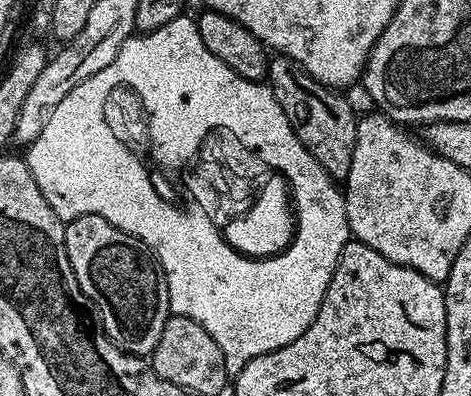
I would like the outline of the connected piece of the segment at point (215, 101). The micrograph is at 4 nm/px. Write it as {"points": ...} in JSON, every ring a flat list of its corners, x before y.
{"points":[[179,16,173,18,168,20,168,24,164,24,160,28,127,38,120,48,120,52,116,52,112,64,108,64,108,68,100,68,100,72,88,76,88,80,76,84,76,88,72,88,72,92,68,92,68,96,64,96,64,100,60,100,60,104,56,104,56,108,51,112,38,137,29,143,28,150,30,152,26,152,24,157,26,166,32,172,40,192,44,192,44,200,48,200,48,204,52,204,56,216,69,220,79,218,85,214,99,214,101,218,108,220,116,228,120,228,125,234,129,234,131,238,141,243,147,251,154,250,155,255,153,254,153,257,164,275,164,281,168,288,171,315,179,314,185,318,196,320,196,324,200,324,204,328,204,332,208,332,208,336,212,336,212,340,216,340,216,344,220,344,220,352,224,352,224,364,226,365,227,375,237,376,248,363,256,360,256,356,271,354,273,350,279,350,288,344,292,344,292,340,300,337,314,323,316,316,320,312,320,304,324,300,328,284,334,275,334,269,338,267,338,257,342,255,342,249,347,242,351,241,352,235,350,233,350,225,346,219,346,199,343,191,339,187,338,190,334,187,337,186,335,179,331,178,330,173,307,152,304,144,300,144,300,140,294,134,294,129,290,127,290,121,284,116,284,108,280,108,280,104,276,100,276,96,271,92,269,85,262,82,253,82,236,72,232,72,232,68,228,68,228,64,224,64,224,60,212,56,212,52,208,52,208,48,204,48,204,40,200,40,197,21,193,17,186,17]]}

